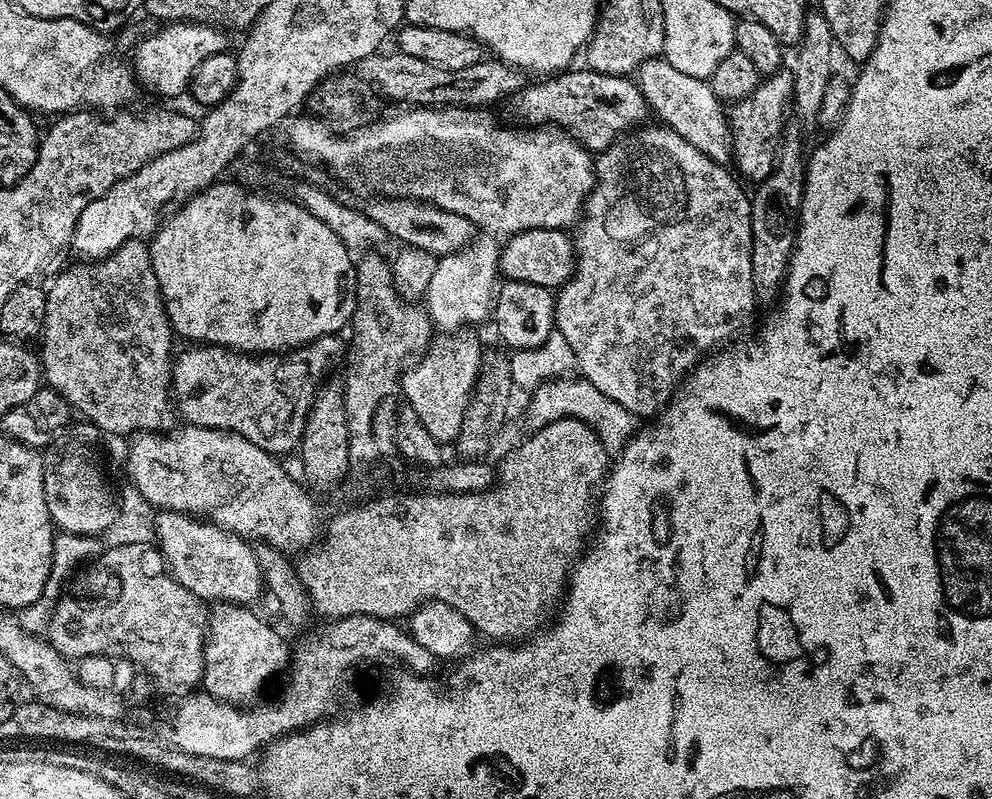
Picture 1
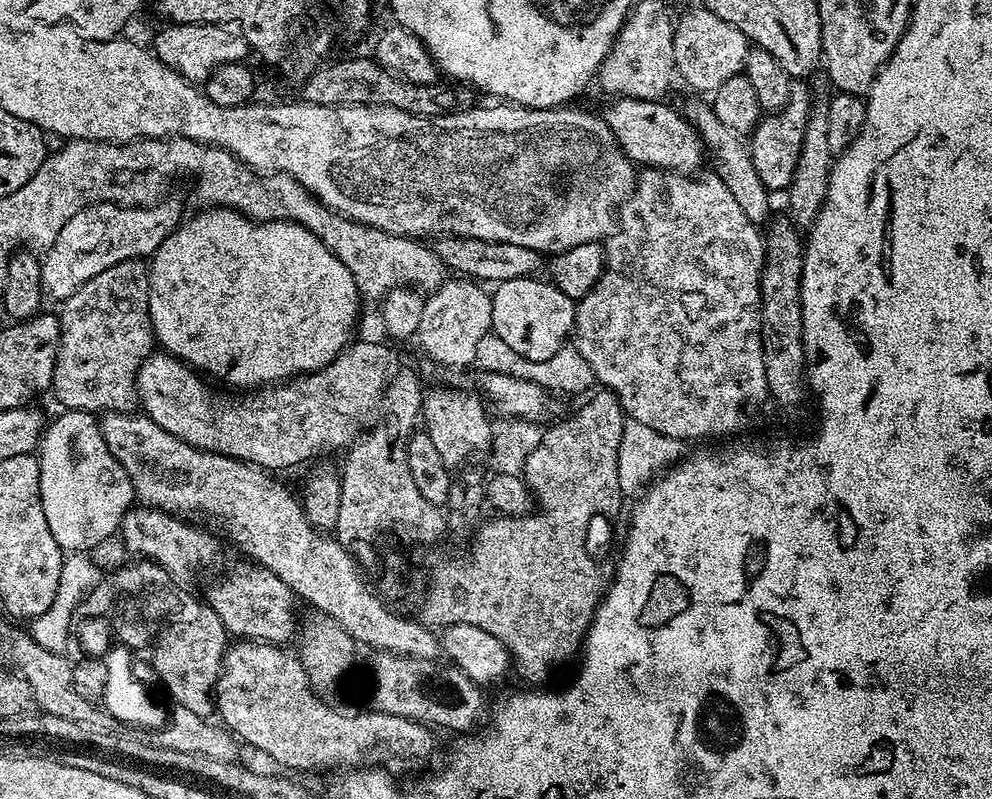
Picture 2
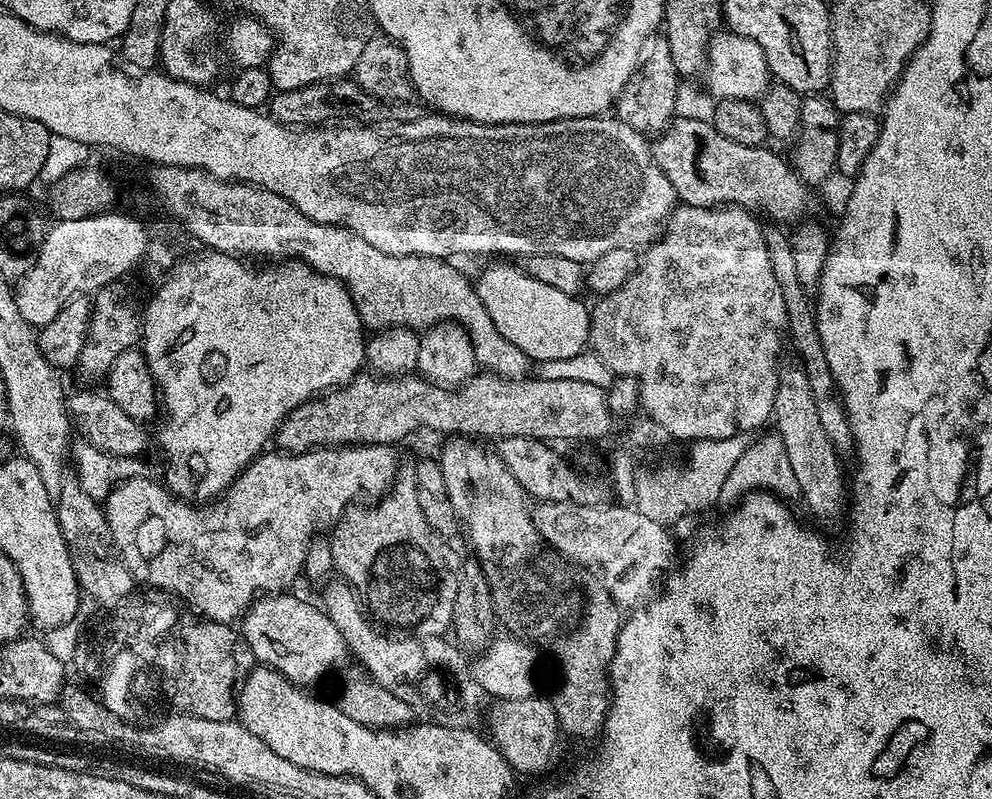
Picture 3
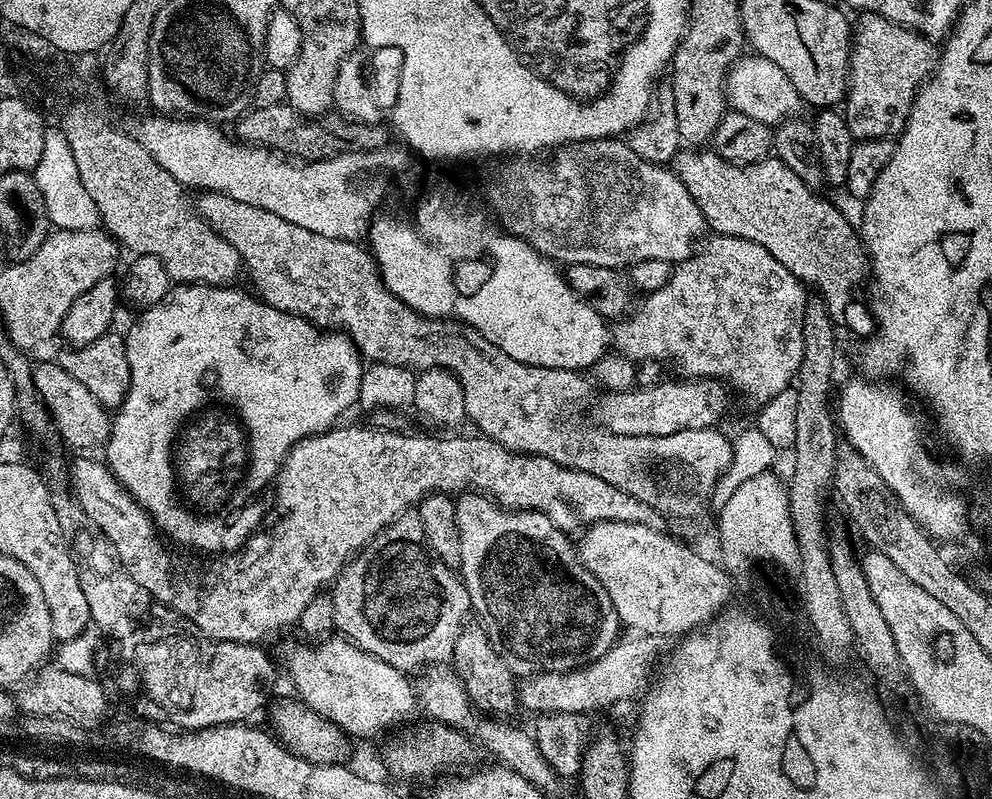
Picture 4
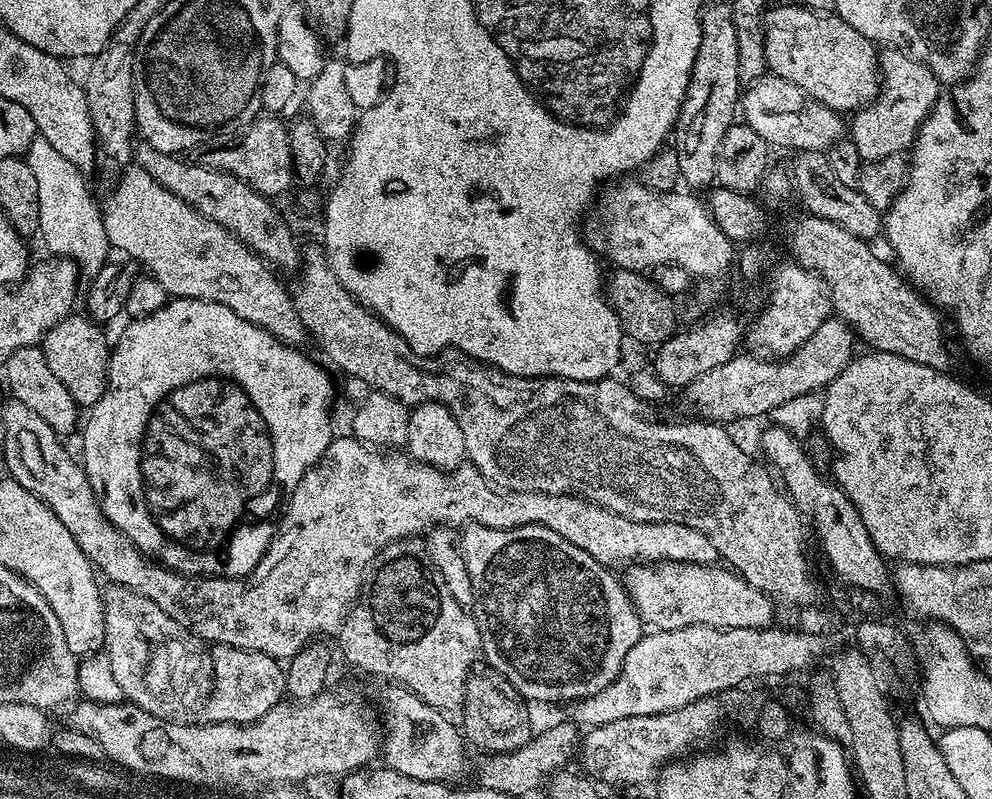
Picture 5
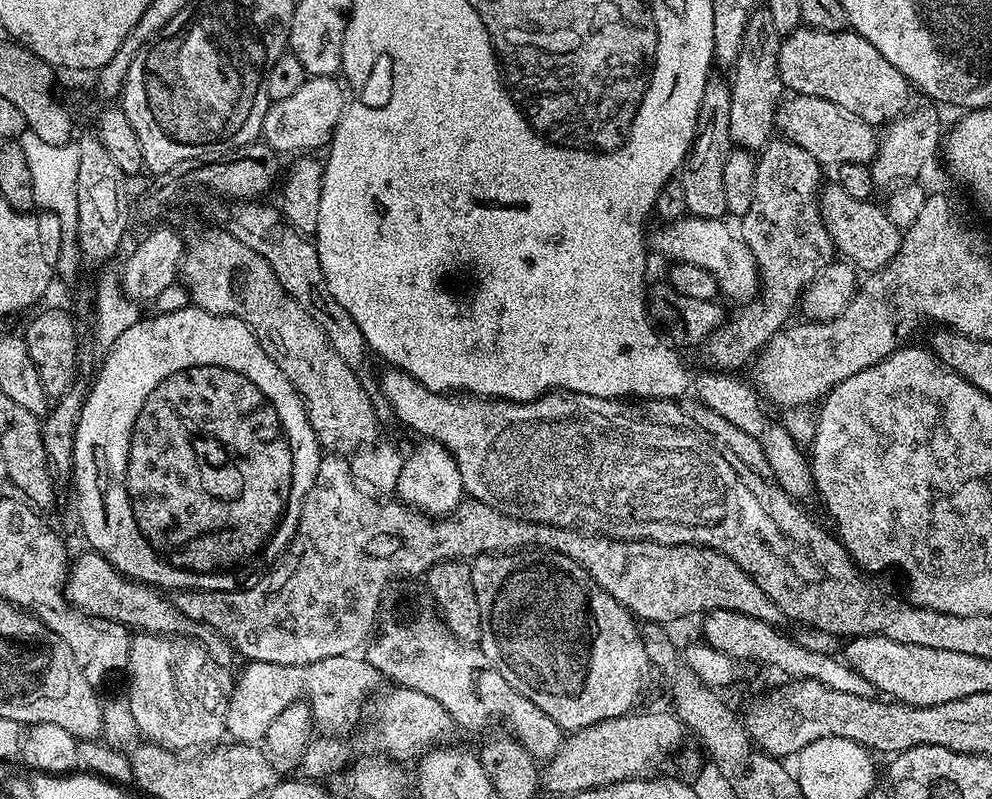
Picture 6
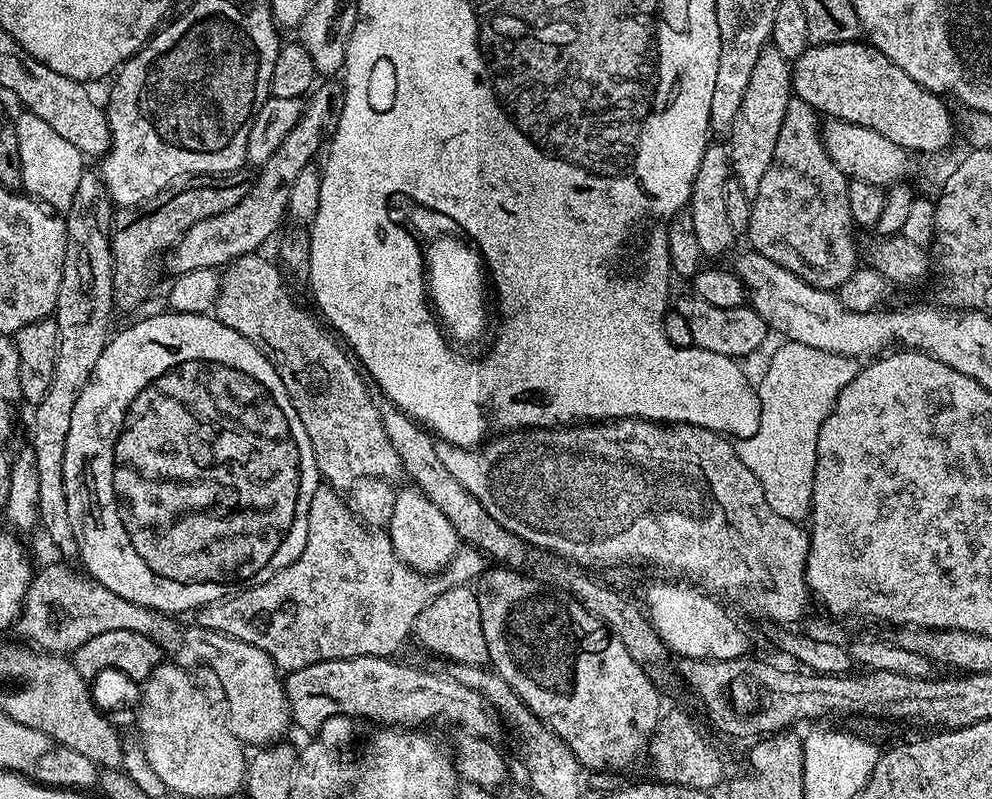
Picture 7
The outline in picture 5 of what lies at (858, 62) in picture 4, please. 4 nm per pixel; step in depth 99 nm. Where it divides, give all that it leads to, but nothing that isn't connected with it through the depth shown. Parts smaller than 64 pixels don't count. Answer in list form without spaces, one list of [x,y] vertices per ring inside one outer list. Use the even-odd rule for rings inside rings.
[[[891,46],[885,47],[879,53],[878,63],[880,66],[880,92],[874,100],[864,105],[851,117],[852,124],[850,120],[850,139],[854,142],[854,146],[858,146],[858,154],[861,161],[864,162],[907,153],[911,149],[912,143],[916,141],[916,135],[922,122],[930,114],[930,110],[936,104],[936,99],[942,95],[940,79],[923,62],[909,56],[907,52]]]

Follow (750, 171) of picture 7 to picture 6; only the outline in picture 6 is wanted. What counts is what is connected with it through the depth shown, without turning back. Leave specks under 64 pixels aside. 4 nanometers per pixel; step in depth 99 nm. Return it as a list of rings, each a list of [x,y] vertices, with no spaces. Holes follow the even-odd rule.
[[[761,6],[752,12],[746,26],[746,34],[743,35],[742,50],[735,64],[732,66],[734,76],[730,78],[731,104],[730,104],[730,132],[735,145],[749,150],[760,150],[769,143],[771,132],[775,131],[776,112],[785,93],[784,83],[781,82],[778,70],[778,54],[780,53],[780,41],[782,34],[776,31],[774,22],[771,21],[770,12],[766,6]]]

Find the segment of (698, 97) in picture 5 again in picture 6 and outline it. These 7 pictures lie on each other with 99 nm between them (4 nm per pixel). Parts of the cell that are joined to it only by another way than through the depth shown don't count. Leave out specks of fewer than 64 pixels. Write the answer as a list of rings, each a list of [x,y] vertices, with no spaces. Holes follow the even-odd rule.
[[[713,75],[706,82],[706,90],[702,94],[702,106],[700,117],[696,123],[696,137],[692,139],[692,146],[688,150],[688,158],[684,161],[684,167],[678,173],[678,179],[682,190],[686,194],[687,215],[706,218],[707,220],[719,220],[729,215],[726,206],[726,194],[722,190],[722,178],[726,174],[726,158],[732,152],[734,143],[730,132],[730,104],[731,83],[727,79]]]

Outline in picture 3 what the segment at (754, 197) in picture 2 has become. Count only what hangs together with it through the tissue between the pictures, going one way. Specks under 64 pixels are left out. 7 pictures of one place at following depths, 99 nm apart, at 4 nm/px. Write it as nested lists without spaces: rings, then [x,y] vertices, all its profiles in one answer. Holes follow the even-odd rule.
[[[776,226],[764,228],[764,241],[766,250],[770,254],[770,266],[774,269],[774,278],[778,278],[778,286],[782,286],[782,298],[786,298],[786,310],[788,311],[788,331],[790,344],[796,347],[796,352],[800,355],[799,363],[806,370],[810,378],[810,390],[814,390],[814,398],[818,406],[818,418],[822,421],[822,430],[826,430],[826,438],[830,440],[837,450],[843,448],[851,449],[852,431],[848,415],[844,412],[844,402],[838,395],[838,389],[834,378],[830,374],[830,366],[826,366],[826,352],[822,350],[822,338],[818,338],[818,326],[814,313],[814,304],[809,293],[798,282],[798,269],[794,263],[794,250],[791,239],[780,232]]]

